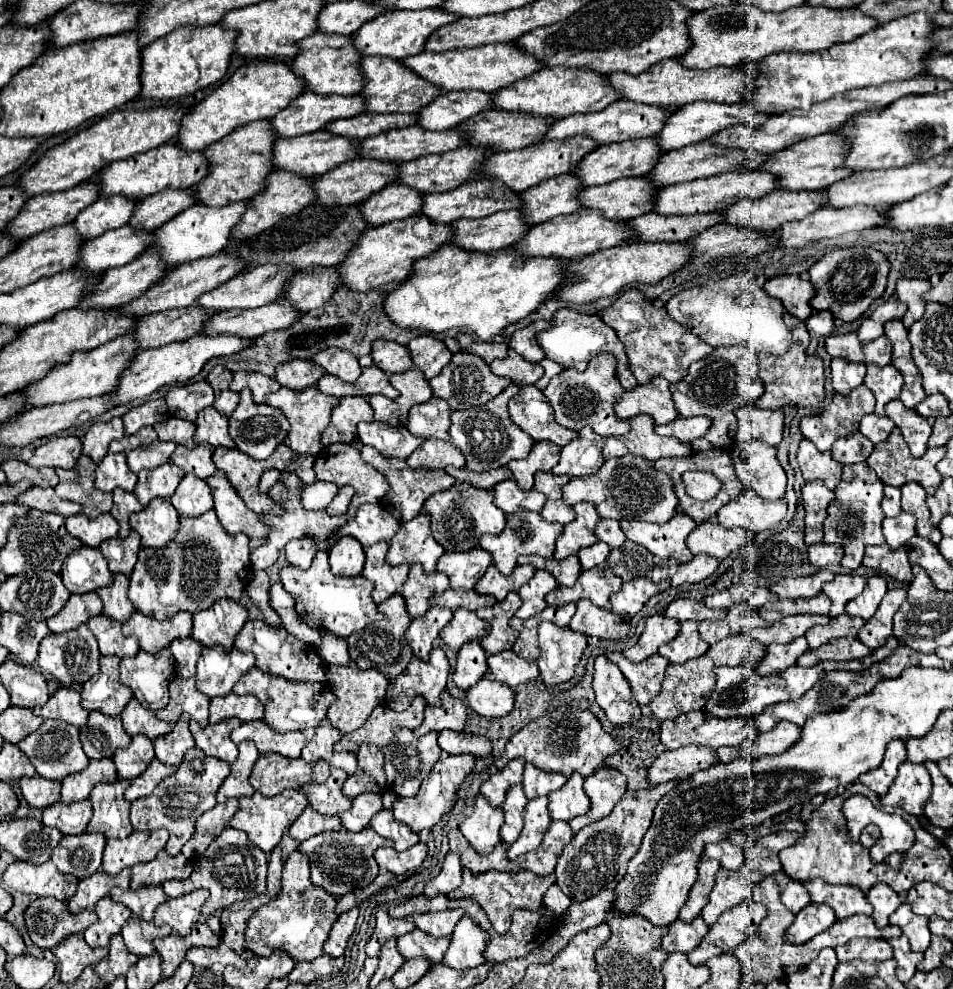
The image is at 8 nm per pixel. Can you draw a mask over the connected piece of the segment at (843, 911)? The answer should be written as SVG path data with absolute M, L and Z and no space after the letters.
M818 879L806 881L804 885L806 885L808 893L812 895L812 901L826 903L834 909L836 919L846 919L846 917L852 917L858 913L864 913L864 915L872 913L870 903L866 901L864 893L854 885L828 885Z

